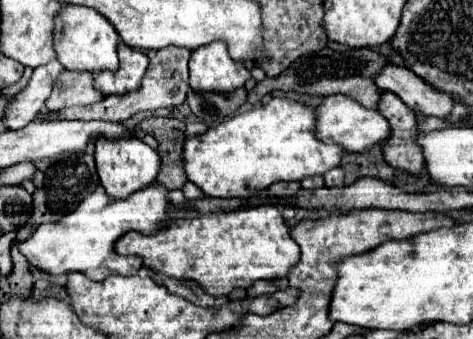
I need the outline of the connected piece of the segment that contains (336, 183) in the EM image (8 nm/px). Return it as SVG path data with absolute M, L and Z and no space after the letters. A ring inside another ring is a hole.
M334 168L324 176L324 186L326 188L342 188L344 186L344 172L342 168Z

